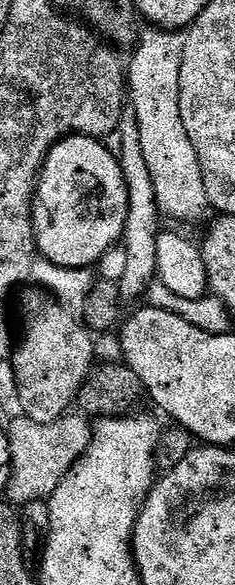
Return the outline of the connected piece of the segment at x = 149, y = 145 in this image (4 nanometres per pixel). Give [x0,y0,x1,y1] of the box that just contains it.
[127,27,210,221]

